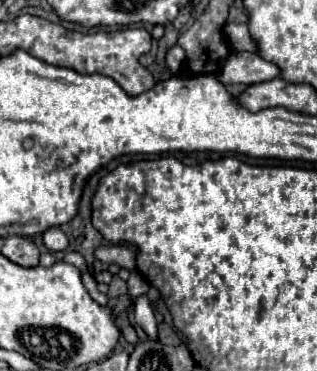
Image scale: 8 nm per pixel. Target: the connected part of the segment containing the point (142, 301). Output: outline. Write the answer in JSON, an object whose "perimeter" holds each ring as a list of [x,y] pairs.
{"perimeter":[[[139,296],[135,302],[135,322],[147,332],[149,338],[157,340],[157,334],[155,334],[157,322],[155,322],[155,316],[153,316],[153,310],[151,310],[147,296]]]}

